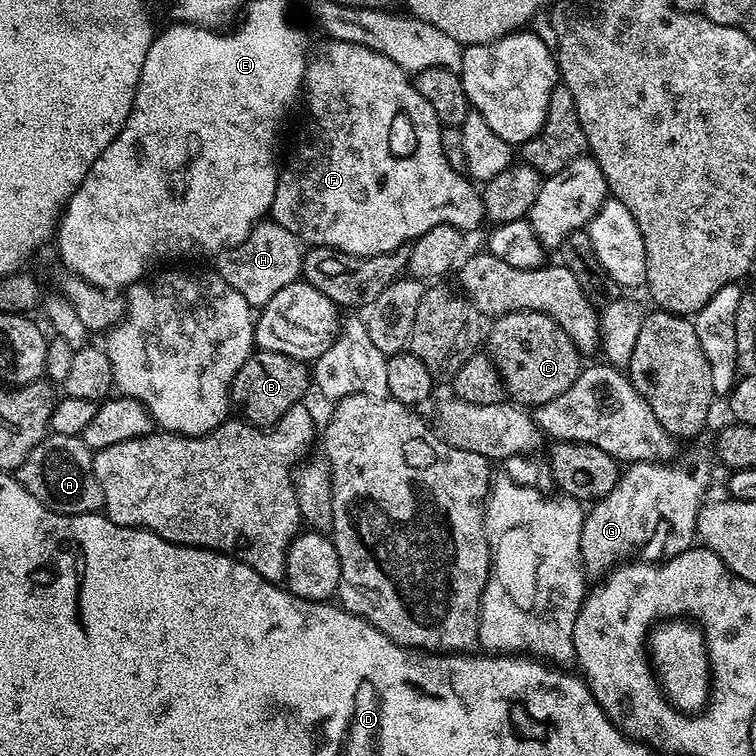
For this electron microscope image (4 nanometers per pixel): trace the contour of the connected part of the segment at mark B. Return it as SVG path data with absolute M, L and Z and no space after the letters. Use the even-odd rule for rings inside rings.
M258 350L239 368L232 383L233 401L244 404L245 419L256 427L272 427L290 406L299 403L311 387L312 374L299 357L284 352Z

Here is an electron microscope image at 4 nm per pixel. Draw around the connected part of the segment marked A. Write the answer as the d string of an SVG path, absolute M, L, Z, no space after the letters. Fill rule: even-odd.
M49 434L42 442L38 442L38 446L34 446L34 450L30 450L26 462L15 469L14 475L20 485L34 494L34 498L38 498L38 502L42 502L42 506L51 512L63 516L96 514L103 509L104 495L94 474L93 455L92 449L84 445L79 435Z

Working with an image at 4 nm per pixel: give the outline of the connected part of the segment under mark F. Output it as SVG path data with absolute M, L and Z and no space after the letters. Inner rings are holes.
M329 39L328 45L317 56L313 55L304 71L302 89L303 103L308 103L308 125L288 160L288 165L279 169L276 178L276 197L270 209L271 219L300 237L305 245L317 248L336 248L351 256L377 256L383 252L394 250L398 246L414 242L422 234L434 230L434 226L449 224L459 228L465 234L471 234L480 223L485 223L484 197L477 185L467 175L459 176L457 165L446 158L442 146L442 125L434 112L434 106L415 88L409 73L400 69L390 58L378 54L361 44L345 40Z

